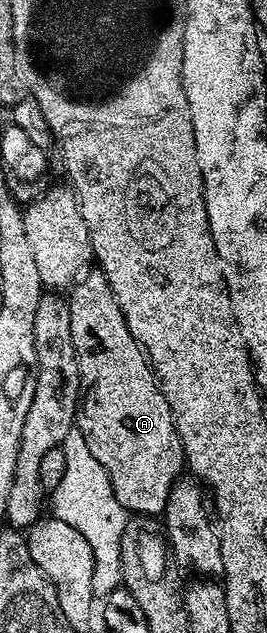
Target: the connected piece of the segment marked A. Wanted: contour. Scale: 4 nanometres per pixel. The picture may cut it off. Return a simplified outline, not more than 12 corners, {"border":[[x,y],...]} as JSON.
{"border":[[104,273],[71,286],[78,428],[129,514],[186,465]]}

